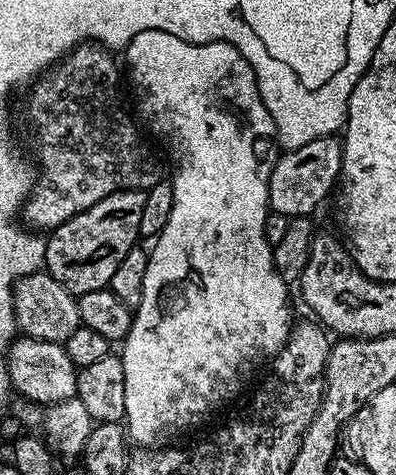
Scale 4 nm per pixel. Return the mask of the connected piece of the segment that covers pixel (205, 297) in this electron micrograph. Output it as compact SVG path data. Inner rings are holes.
M144 29L144 33L136 33L136 37L132 37L132 41L125 47L124 55L143 121L158 135L166 135L170 131L170 147L174 150L172 213L168 213L168 225L164 225L162 232L153 240L154 248L149 248L148 269L144 269L144 293L140 297L140 305L133 312L134 320L126 338L120 344L120 358L124 365L124 426L129 438L133 442L135 439L139 448L158 449L169 444L173 435L188 430L194 422L234 398L251 373L254 359L272 357L286 343L292 318L290 319L290 299L286 296L288 284L276 269L274 248L264 233L266 215L271 212L268 185L276 158L274 119L260 97L258 82L248 61L230 43L189 43L160 29Z

